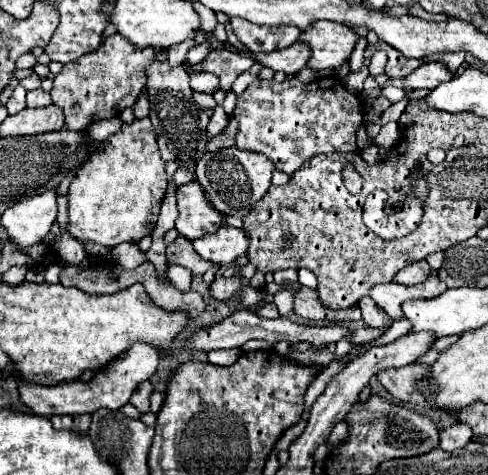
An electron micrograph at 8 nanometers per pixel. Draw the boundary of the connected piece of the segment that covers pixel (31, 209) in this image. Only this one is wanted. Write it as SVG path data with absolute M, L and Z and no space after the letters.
M44 192L30 200L18 202L12 208L6 208L2 214L2 226L8 234L8 240L24 250L32 244L42 242L50 232L50 226L56 218L56 194Z

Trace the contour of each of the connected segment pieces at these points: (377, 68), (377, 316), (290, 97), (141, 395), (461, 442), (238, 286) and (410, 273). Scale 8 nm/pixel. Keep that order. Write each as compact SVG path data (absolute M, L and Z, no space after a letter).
M384 50L374 52L374 54L372 54L372 58L370 58L370 64L368 64L370 74L372 74L372 76L382 74L382 72L384 72L384 68L386 68L386 62L388 62L388 56L386 56L386 52L384 52Z
M368 296L360 298L358 306L360 306L360 310L362 310L362 320L364 320L364 324L370 326L370 328L388 328L388 326L394 322L384 310L380 310L380 306L376 306L376 302L372 302L372 298L368 298Z
M336 76L310 84L302 84L298 78L286 78L284 82L258 78L238 96L232 116L240 124L236 148L266 154L276 170L292 176L314 154L356 150L356 130L362 124L362 98L348 92Z
M146 380L146 382L142 382L142 384L134 390L134 394L132 394L132 398L130 398L130 404L132 404L138 412L146 414L146 412L150 412L150 394L152 394L152 384Z
M462 422L454 424L450 428L444 428L440 432L440 448L448 450L448 452L464 448L470 440L472 440L472 430L468 424L462 424Z
M216 276L216 280L210 284L210 292L216 300L228 300L232 296L238 296L242 288L244 288L244 282L238 276L232 276L232 278Z
M420 260L420 262L414 262L414 264L408 264L404 270L400 270L394 278L394 282L398 284L420 284L424 282L426 278L430 276L430 266L426 260Z

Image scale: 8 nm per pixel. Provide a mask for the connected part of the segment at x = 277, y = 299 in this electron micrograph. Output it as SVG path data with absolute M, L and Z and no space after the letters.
M280 290L274 296L274 304L280 310L280 314L288 314L294 306L294 290Z

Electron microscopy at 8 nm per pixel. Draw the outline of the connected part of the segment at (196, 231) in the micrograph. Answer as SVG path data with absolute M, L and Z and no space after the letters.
M194 180L178 188L178 220L176 230L188 238L196 240L206 234L214 234L222 226L222 214L214 212L204 198L202 186Z

